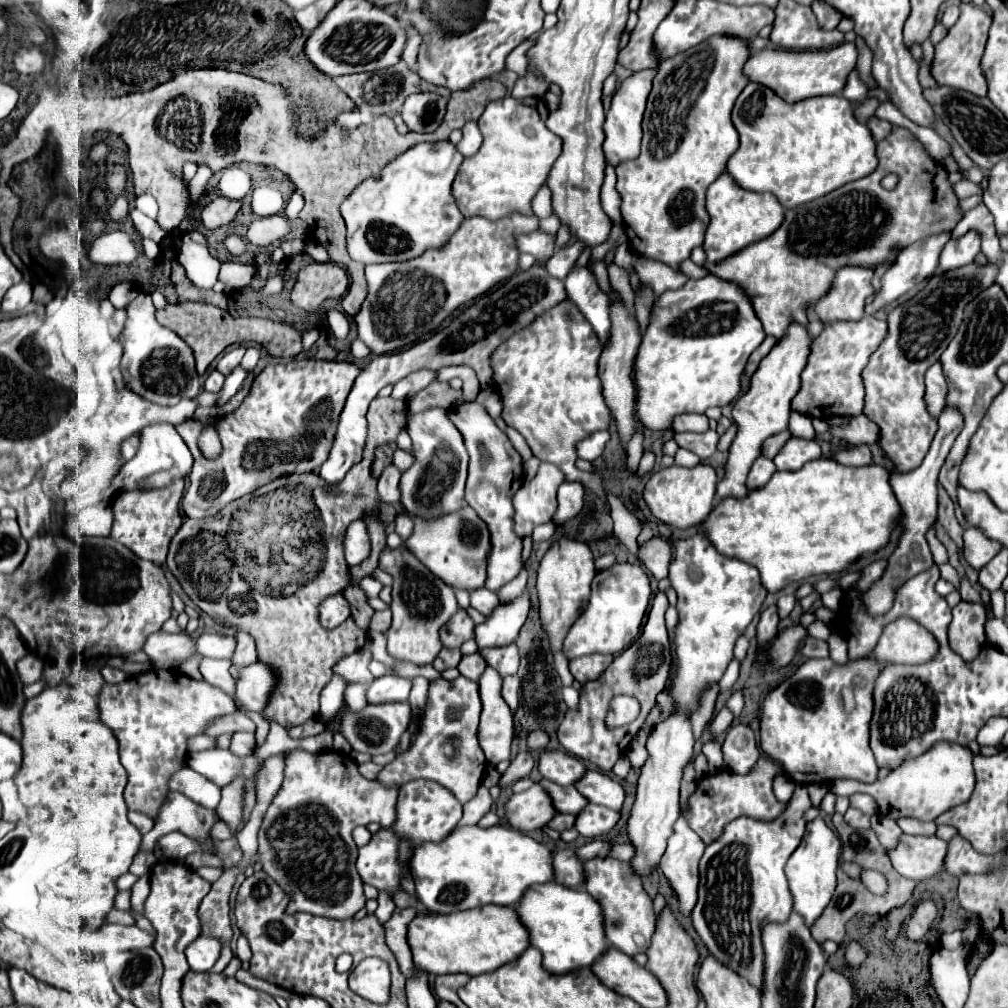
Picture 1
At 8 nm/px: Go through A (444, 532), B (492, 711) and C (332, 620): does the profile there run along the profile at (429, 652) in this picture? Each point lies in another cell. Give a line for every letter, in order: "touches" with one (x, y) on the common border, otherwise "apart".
A: touches (428, 568)
B: apart
C: apart

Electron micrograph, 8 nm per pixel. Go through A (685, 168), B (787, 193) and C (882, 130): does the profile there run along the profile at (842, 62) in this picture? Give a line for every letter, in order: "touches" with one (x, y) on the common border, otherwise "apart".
A: touches (743, 67)
B: touches (785, 100)
C: apart

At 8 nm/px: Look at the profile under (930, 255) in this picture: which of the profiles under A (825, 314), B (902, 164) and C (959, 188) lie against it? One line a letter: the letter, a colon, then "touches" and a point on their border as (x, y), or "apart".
A: touches (866, 303)
B: touches (925, 239)
C: apart

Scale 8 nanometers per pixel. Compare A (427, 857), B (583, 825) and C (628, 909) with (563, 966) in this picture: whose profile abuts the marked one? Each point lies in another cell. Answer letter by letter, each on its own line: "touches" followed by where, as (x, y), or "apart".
A: touches (529, 887)
B: apart
C: touches (601, 913)

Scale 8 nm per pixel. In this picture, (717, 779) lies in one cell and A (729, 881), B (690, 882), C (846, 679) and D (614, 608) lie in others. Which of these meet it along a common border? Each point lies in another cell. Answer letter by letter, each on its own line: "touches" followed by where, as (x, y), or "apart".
A: touches (746, 815)
B: touches (693, 830)
C: touches (773, 760)
D: apart

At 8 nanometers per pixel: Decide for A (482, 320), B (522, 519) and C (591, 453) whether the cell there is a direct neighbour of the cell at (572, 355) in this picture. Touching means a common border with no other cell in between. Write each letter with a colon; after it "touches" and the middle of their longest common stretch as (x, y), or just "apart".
A: touches (504, 342)
B: touches (555, 466)
C: touches (584, 438)

